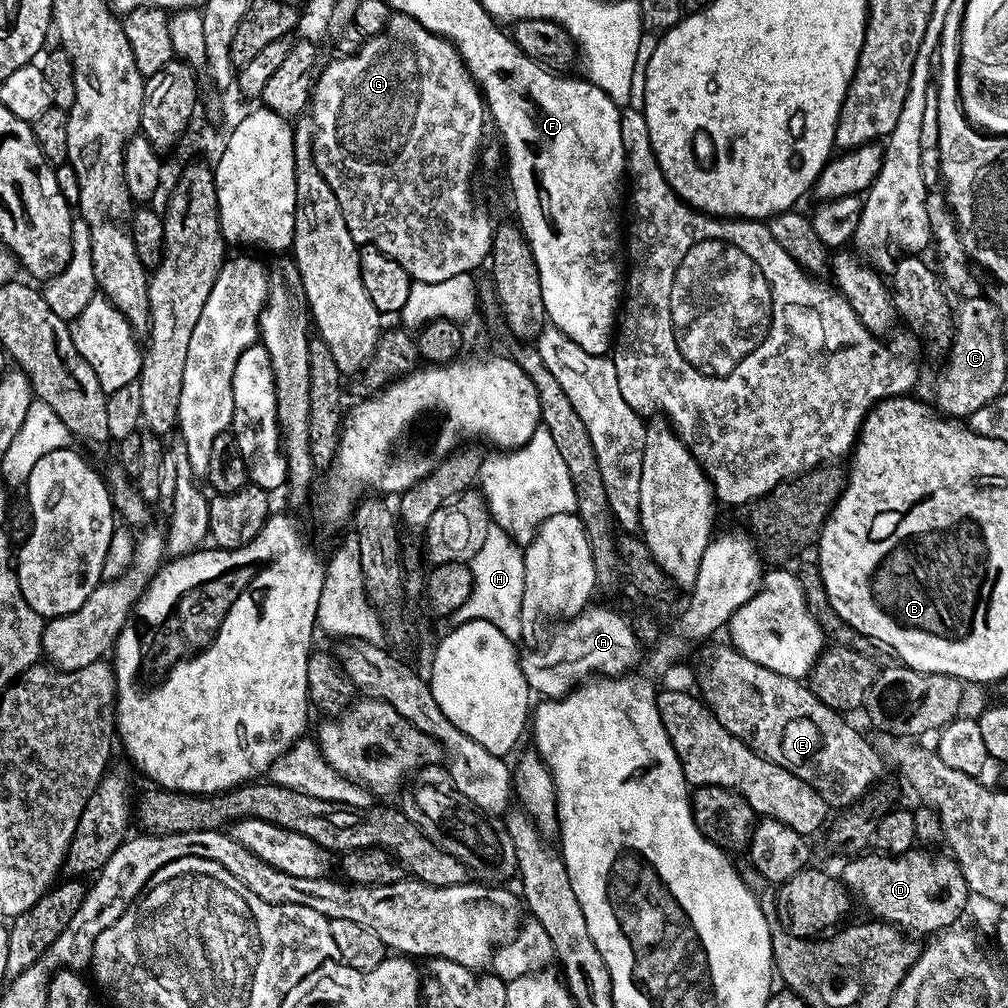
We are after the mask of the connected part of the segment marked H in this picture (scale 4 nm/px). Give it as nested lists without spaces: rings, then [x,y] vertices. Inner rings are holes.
[[[489,527],[482,550],[470,562],[472,570],[472,593],[456,611],[457,621],[485,619],[498,626],[506,638],[519,641],[522,636],[522,590],[524,589],[524,554],[521,545],[512,541],[501,528]]]

